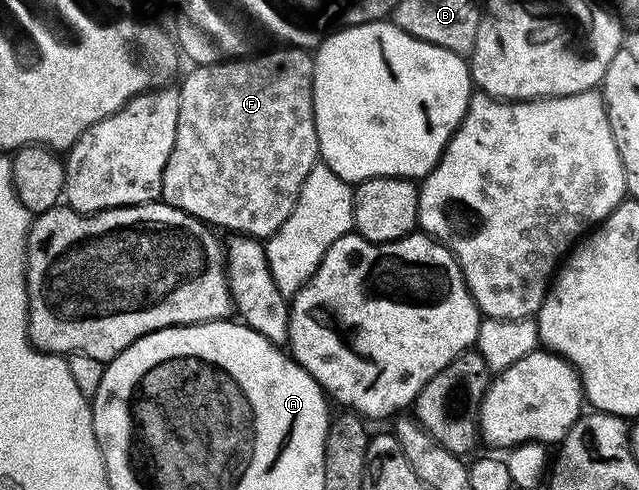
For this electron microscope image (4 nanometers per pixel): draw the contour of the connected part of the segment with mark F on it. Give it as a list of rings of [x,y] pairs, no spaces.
[[[283,45],[281,48],[270,48],[267,54],[263,52],[255,53],[253,56],[243,56],[233,60],[224,62],[214,62],[211,66],[193,67],[194,71],[183,77],[180,82],[180,121],[176,124],[176,144],[172,144],[172,156],[168,156],[168,168],[164,168],[164,184],[162,185],[161,201],[166,202],[170,206],[174,206],[177,210],[183,210],[186,214],[191,214],[194,218],[199,218],[200,221],[206,223],[211,228],[217,228],[219,231],[231,230],[229,233],[234,236],[245,236],[247,238],[256,238],[265,240],[272,237],[284,224],[284,220],[288,220],[288,216],[292,212],[292,208],[296,204],[296,200],[300,196],[300,188],[304,184],[304,180],[308,176],[308,172],[312,172],[314,166],[319,165],[320,155],[318,153],[318,137],[316,136],[316,120],[314,119],[314,56],[309,49],[301,46]]]

